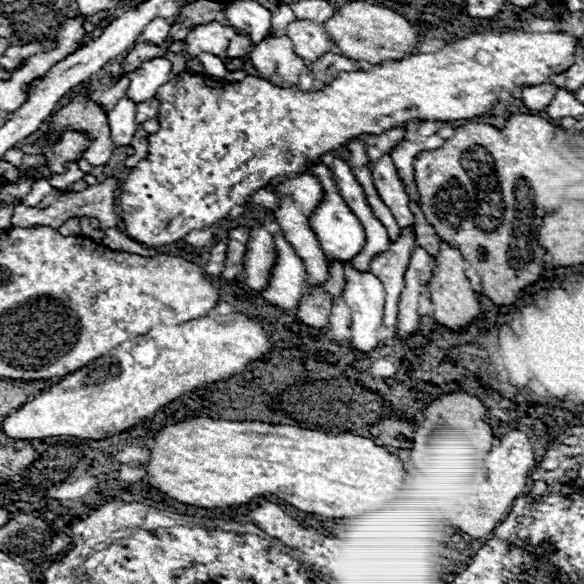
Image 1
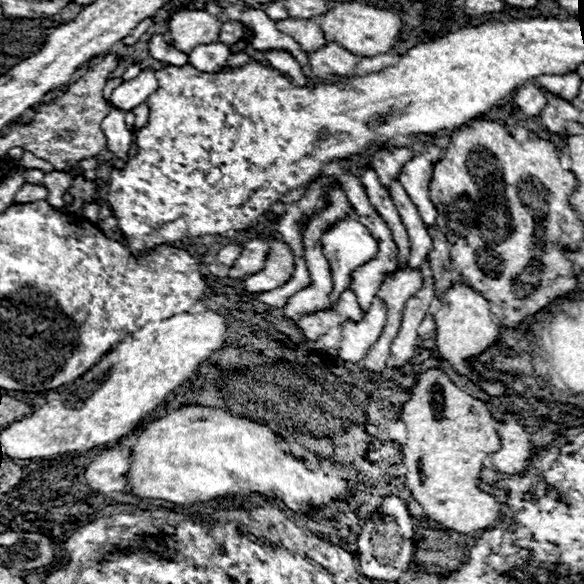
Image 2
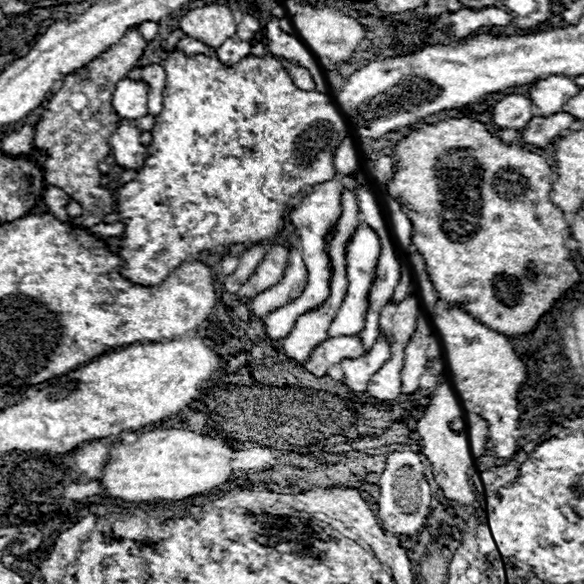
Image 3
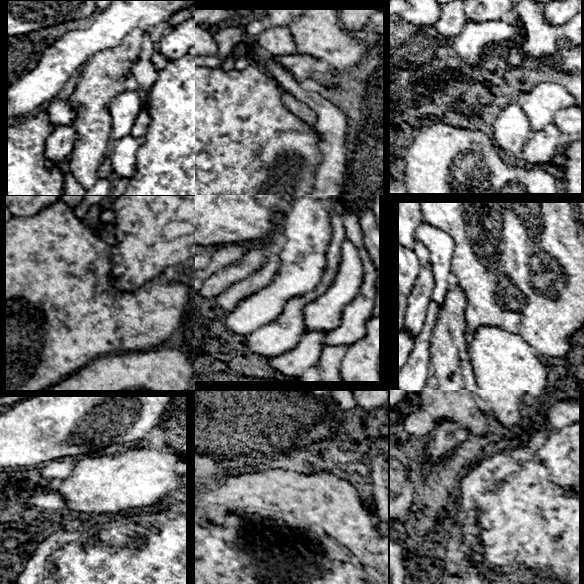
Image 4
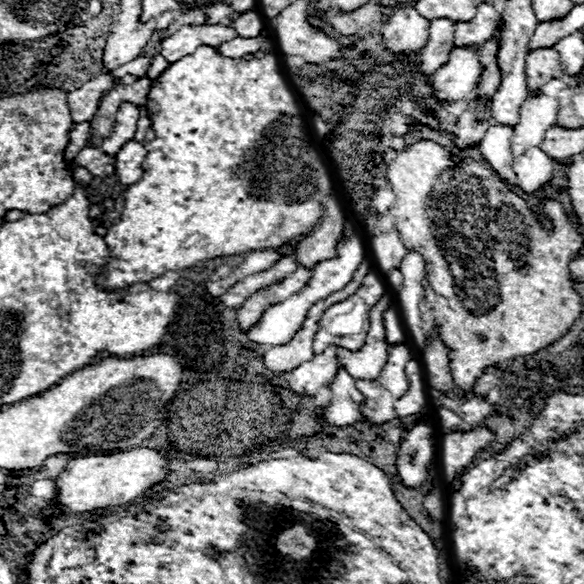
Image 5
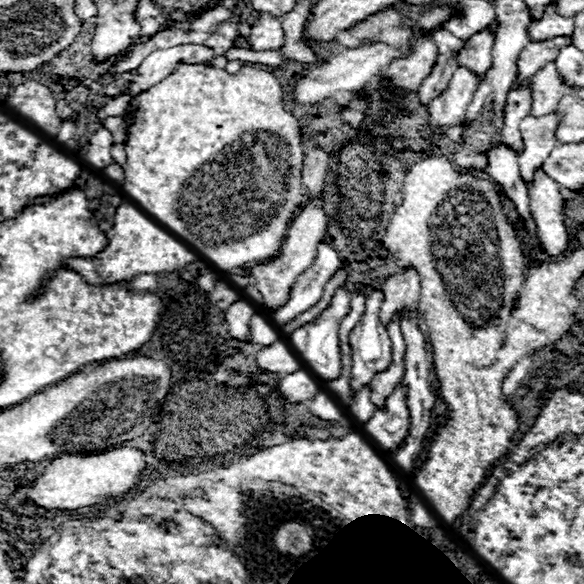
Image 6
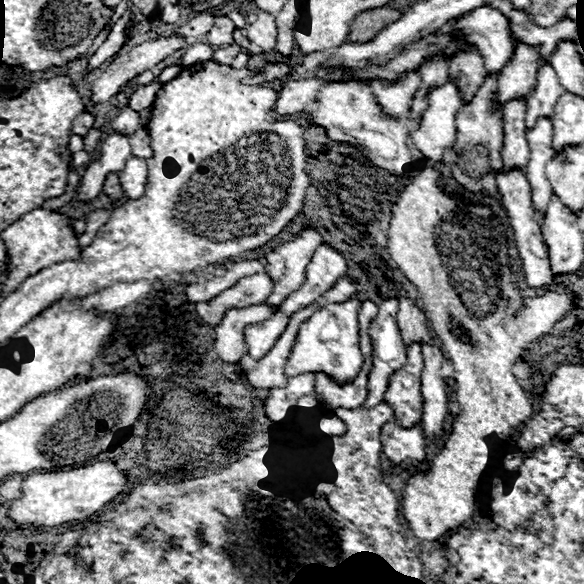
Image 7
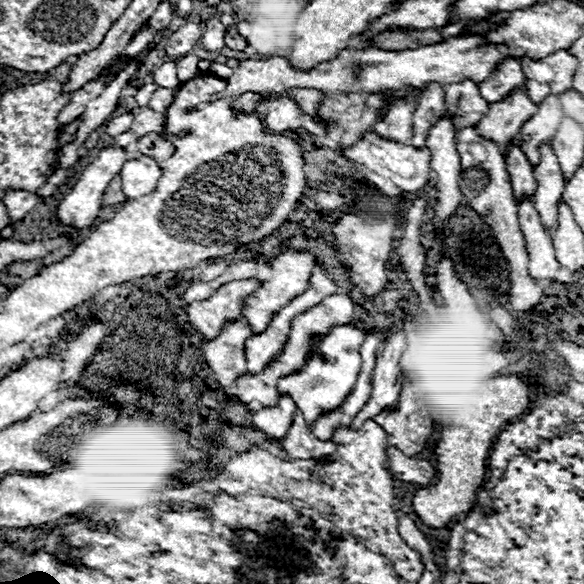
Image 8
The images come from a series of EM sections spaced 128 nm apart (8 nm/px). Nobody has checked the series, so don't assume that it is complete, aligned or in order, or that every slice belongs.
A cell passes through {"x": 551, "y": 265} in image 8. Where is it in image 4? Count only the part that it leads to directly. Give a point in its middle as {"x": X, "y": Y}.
{"x": 512, "y": 130}

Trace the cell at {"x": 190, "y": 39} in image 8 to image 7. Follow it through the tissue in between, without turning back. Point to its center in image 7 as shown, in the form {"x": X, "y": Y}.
{"x": 200, "y": 26}

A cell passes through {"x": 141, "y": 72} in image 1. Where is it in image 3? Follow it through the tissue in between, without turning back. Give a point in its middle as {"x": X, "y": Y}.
{"x": 131, "y": 98}

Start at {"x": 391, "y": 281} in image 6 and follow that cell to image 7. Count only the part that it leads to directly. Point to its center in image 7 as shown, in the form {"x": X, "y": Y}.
{"x": 414, "y": 325}

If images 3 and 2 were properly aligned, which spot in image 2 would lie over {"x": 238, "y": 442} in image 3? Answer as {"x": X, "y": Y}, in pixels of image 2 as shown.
{"x": 230, "y": 428}

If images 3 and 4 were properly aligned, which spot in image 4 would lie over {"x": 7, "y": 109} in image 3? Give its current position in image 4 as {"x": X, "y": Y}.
{"x": 12, "y": 114}

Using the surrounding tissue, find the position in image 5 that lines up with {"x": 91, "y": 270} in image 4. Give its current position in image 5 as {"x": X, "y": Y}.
{"x": 92, "y": 268}

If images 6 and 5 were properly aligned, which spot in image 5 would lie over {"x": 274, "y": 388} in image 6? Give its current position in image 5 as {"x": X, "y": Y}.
{"x": 275, "y": 396}

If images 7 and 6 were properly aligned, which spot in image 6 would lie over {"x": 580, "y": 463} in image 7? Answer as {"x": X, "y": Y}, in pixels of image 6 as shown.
{"x": 572, "y": 470}

